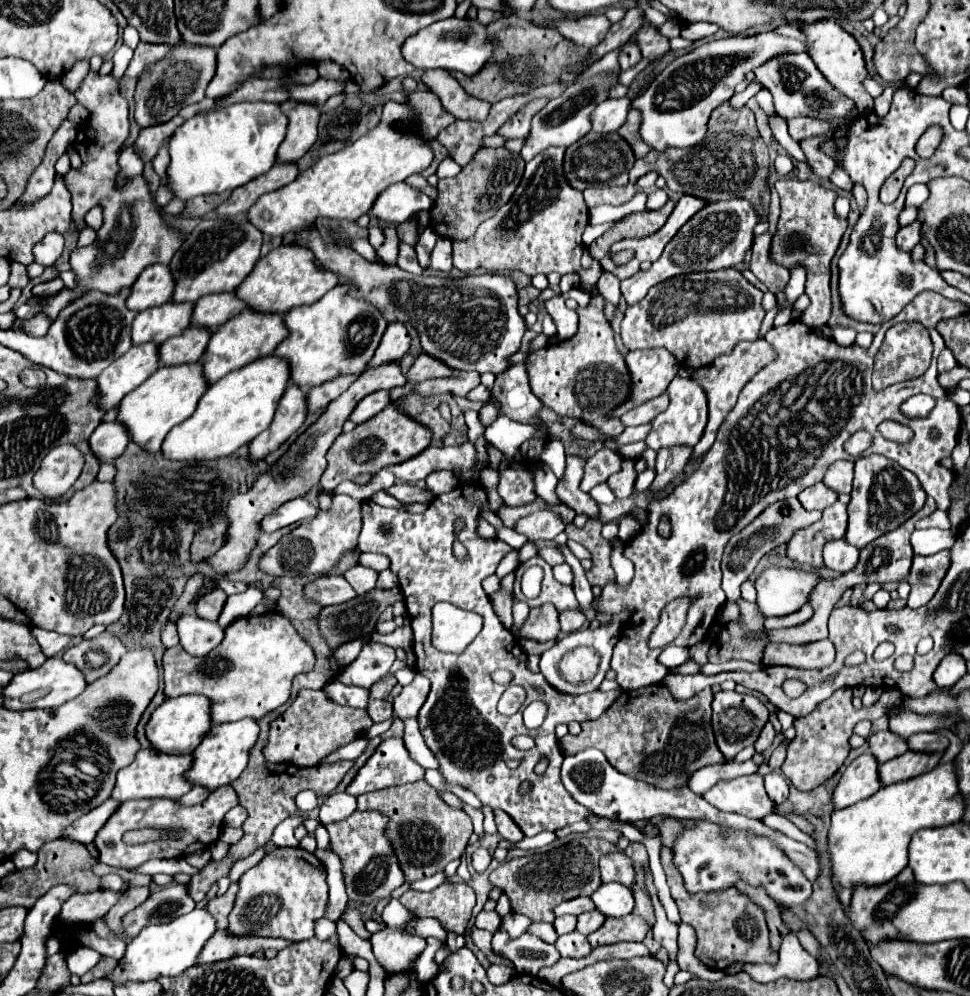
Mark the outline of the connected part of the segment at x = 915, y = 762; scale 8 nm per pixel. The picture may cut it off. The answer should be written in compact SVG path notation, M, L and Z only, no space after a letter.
M906 751L904 755L880 765L880 781L882 781L882 785L890 785L890 783L896 783L902 779L910 779L910 777L928 773L940 763L942 755L944 753L924 755L918 751Z

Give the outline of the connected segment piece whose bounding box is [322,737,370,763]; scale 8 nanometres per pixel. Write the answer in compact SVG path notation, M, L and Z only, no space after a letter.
M360 737L360 739L352 741L352 743L348 743L348 745L340 747L340 749L334 751L332 755L328 755L322 763L334 763L334 761L338 761L338 759L350 759L350 761L354 761L354 759L368 747L368 743L370 743L368 737Z

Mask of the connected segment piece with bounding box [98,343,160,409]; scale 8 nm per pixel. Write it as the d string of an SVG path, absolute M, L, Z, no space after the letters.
M142 343L130 347L128 353L124 353L100 373L98 403L104 409L112 409L126 393L142 385L158 367L158 343Z

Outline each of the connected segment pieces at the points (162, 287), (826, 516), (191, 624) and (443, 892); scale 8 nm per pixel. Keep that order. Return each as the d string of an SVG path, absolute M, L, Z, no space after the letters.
M150 265L140 273L136 283L132 285L132 293L126 303L132 311L144 311L148 307L164 305L172 299L172 287L174 283L168 265Z
M836 501L832 507L822 511L822 517L806 527L796 531L796 535L792 535L792 539L788 541L786 549L788 549L788 557L794 563L806 565L806 567L824 567L822 561L822 547L828 539L840 539L846 533L846 525L848 525L848 513L846 513L846 505Z
M188 611L184 617L180 617L176 625L180 645L194 657L208 655L224 639L224 629L218 623L200 619L194 611Z
M444 883L434 891L406 891L400 903L416 917L434 917L440 921L444 931L464 935L470 921L472 909L476 905L474 891L468 883Z

